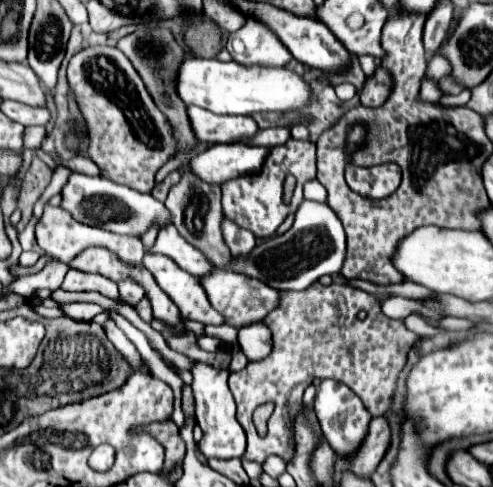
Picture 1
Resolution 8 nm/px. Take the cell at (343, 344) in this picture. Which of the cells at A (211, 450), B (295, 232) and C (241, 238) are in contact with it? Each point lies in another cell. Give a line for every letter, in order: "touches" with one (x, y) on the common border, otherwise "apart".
A: touches (236, 415)
B: touches (299, 290)
C: apart

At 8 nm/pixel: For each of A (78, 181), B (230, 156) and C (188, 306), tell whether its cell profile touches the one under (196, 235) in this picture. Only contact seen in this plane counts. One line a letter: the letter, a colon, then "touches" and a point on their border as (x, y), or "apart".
A: touches (169, 212)
B: touches (200, 177)
C: apart

